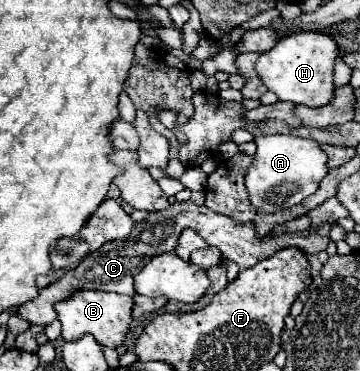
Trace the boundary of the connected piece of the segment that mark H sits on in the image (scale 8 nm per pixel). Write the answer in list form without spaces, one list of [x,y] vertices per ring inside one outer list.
[[[300,31],[288,37],[282,37],[274,49],[262,53],[254,65],[258,77],[276,93],[280,101],[292,101],[306,107],[322,107],[330,101],[334,93],[332,73],[334,59],[338,57],[338,45],[332,37],[314,31]]]

